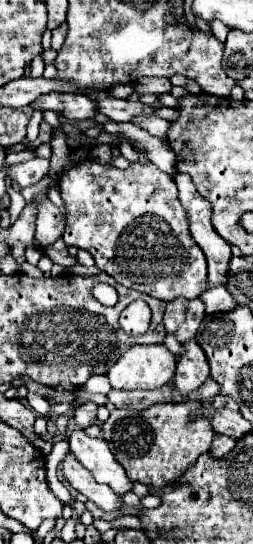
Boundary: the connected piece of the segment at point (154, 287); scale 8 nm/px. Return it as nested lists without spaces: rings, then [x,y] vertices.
[[[95,160],[73,166],[59,180],[61,198],[67,208],[65,244],[87,250],[99,270],[113,276],[125,288],[149,294],[157,300],[169,302],[173,298],[197,298],[207,288],[207,260],[201,248],[189,234],[187,214],[177,198],[177,186],[171,176],[163,174],[155,164],[137,164],[119,170],[113,166],[101,166]]]

